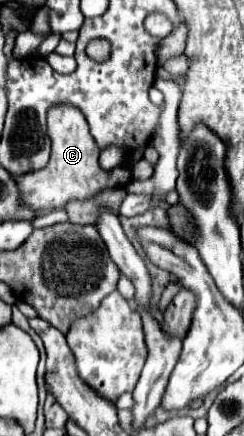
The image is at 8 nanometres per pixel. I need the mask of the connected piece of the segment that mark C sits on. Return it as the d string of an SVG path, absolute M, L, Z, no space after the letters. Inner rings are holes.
M58 105L48 111L48 135L52 139L52 155L46 167L38 171L24 173L16 177L22 201L30 205L34 211L42 213L48 209L62 209L68 201L84 201L96 197L100 191L108 187L126 187L132 181L132 173L126 165L114 167L112 171L104 171L98 163L100 149L96 141L90 137L88 123L84 115L72 105Z

